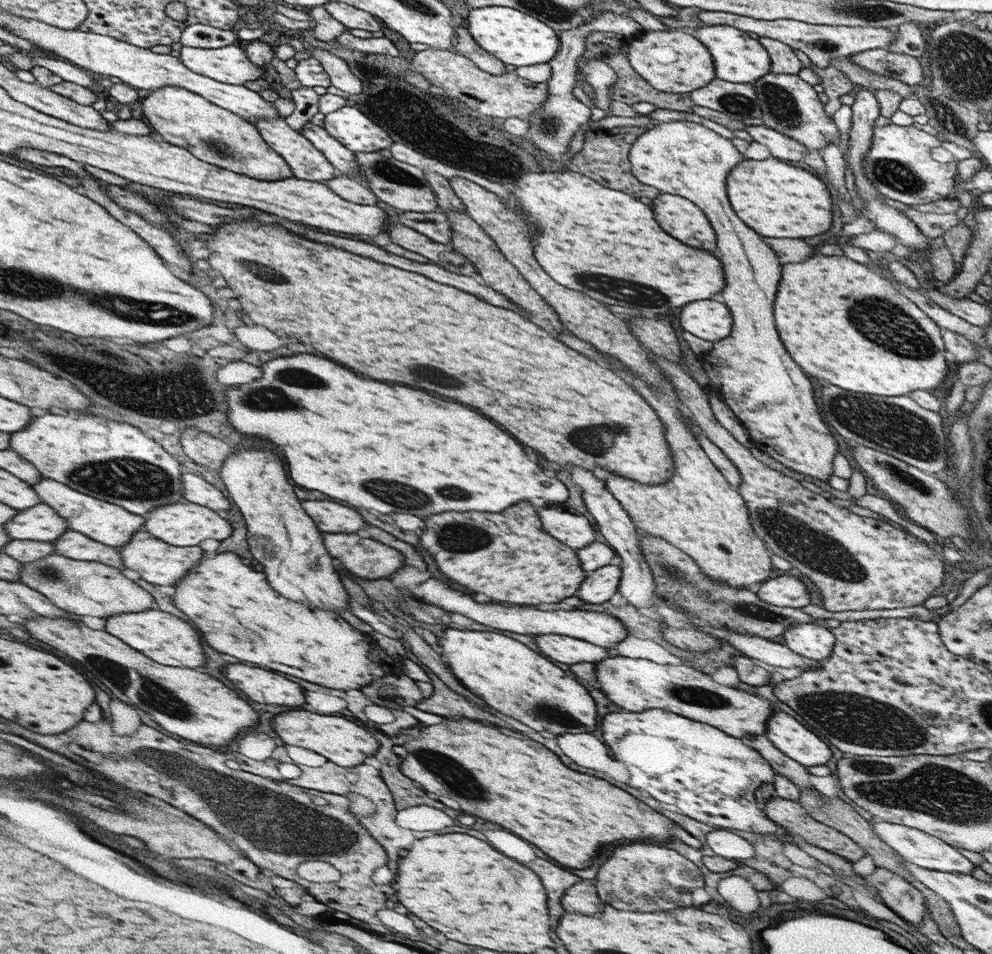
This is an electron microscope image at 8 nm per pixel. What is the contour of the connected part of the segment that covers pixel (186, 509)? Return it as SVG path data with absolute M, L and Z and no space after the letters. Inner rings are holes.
M178 501L174 504L155 508L145 517L143 529L172 546L196 546L208 538L221 541L231 537L234 528L227 519L220 517L217 511L190 502L181 503Z

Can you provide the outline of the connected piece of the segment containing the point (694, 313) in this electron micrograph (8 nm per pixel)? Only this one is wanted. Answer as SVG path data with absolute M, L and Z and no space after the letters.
M712 299L685 304L679 319L684 331L713 344L729 336L733 326L730 309Z

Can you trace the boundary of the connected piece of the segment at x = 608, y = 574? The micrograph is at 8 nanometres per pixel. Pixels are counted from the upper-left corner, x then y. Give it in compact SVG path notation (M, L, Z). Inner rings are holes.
M617 565L601 566L589 572L581 582L576 592L583 603L603 604L618 593L618 585L622 576L621 568Z

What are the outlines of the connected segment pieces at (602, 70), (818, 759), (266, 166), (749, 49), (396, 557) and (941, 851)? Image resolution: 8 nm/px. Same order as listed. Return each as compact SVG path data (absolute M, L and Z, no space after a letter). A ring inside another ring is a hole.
M589 58L578 64L578 72L596 90L596 97L593 99L596 106L605 110L608 116L611 115L608 111L608 104L613 98L611 98L609 90L616 82L616 71L601 58Z
M774 709L765 722L765 735L778 750L805 767L826 764L832 758L826 742L780 709Z
M163 86L144 97L142 110L148 122L150 122L150 126L154 128L155 132L161 134L166 142L191 151L196 158L203 159L204 162L261 181L279 181L294 177L294 171L288 166L286 159L263 138L263 135L260 134L253 123L232 111L226 110L224 107L216 106L215 103L194 91L179 86Z
M728 25L699 26L694 36L712 55L715 77L736 84L753 83L771 70L771 58L763 44L743 30Z
M324 534L324 544L332 558L341 560L343 568L363 579L386 579L405 564L404 556L398 550L356 534Z
M877 819L874 822L869 822L869 824L871 830L873 828L873 831L876 832L876 836L886 845L890 846L890 848L893 848L906 863L912 863L928 870L938 870L944 873L972 874L975 865L952 845L940 841L936 836L926 834L926 832L917 828L910 828Z

